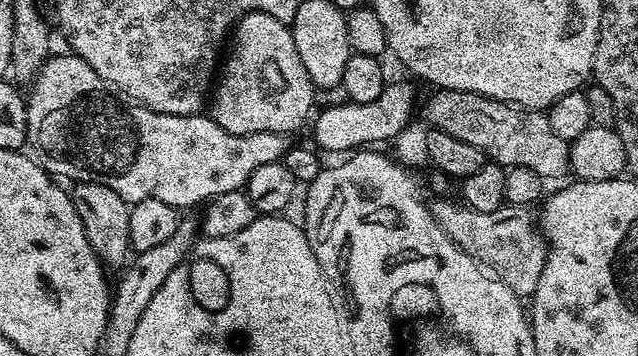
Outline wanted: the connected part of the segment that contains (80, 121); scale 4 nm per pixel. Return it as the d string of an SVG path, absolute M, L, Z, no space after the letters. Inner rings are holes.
M72 51L64 52L59 54L58 57L57 54L50 56L45 66L37 72L37 78L31 83L31 88L28 90L25 99L25 106L27 107L28 148L36 154L35 160L37 164L43 166L46 173L52 175L54 178L62 179L61 177L70 177L70 182L73 183L78 181L103 183L107 187L111 187L111 191L115 191L123 200L130 203L154 197L171 207L175 207L178 211L189 211L192 205L199 204L198 206L200 206L202 203L208 203L214 197L223 195L227 191L235 191L236 189L244 190L248 186L251 175L256 169L263 167L263 163L275 163L284 158L287 148L287 142L285 142L287 141L286 134L272 133L271 131L259 131L255 134L228 134L209 115L188 117L187 115L171 115L170 113L151 111L145 105L130 103L128 100L122 99L110 86L106 85L104 79L83 58L78 57Z

